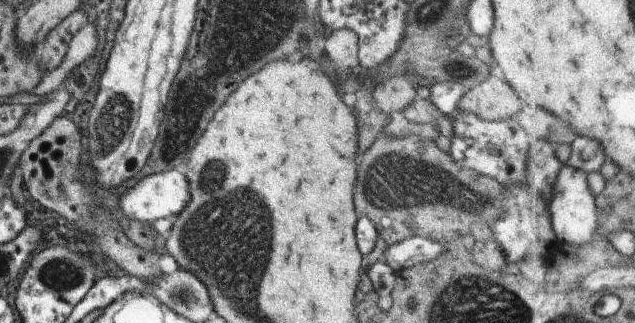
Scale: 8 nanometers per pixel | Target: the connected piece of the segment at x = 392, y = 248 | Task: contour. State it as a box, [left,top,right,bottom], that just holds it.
[383,236,445,275]

